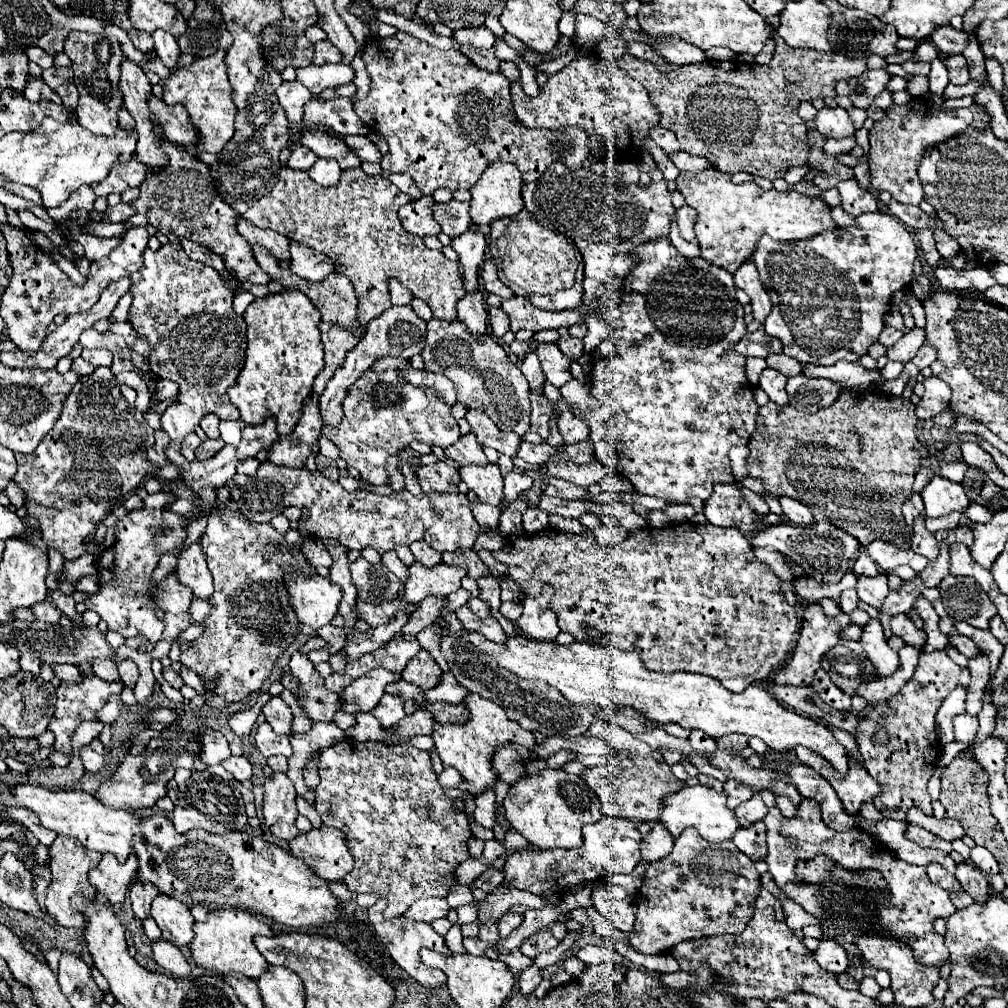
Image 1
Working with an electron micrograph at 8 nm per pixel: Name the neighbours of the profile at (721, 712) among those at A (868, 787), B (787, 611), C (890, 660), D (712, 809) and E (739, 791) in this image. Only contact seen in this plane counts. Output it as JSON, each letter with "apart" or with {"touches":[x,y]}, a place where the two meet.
{"A":{"touches":[826,758]},"B":{"touches":[667,671]},"C":"apart","D":"apart","E":"apart"}

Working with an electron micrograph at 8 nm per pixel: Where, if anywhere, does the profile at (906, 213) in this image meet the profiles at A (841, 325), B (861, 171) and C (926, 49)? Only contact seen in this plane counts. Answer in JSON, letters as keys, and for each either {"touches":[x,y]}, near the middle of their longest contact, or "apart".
{"A":{"touches":[900,221]},"B":"apart","C":"apart"}

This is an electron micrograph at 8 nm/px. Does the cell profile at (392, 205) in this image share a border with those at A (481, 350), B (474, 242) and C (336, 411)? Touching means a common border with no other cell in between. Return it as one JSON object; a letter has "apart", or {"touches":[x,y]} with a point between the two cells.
{"A":{"touches":[444,319]},"B":{"touches":[462,276]},"C":{"touches":[379,315]}}

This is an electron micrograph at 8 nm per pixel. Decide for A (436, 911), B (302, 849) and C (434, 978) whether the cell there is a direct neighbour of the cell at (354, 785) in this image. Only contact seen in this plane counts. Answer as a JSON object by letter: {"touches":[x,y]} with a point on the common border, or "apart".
{"A":{"touches":[421,899]},"B":{"touches":[346,845]},"C":{"touches":[385,908]}}

